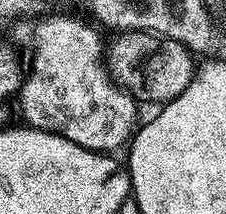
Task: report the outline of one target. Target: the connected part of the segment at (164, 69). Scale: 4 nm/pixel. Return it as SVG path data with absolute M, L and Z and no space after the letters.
M139 29L122 31L104 53L104 66L111 81L125 89L139 102L158 101L165 103L176 99L188 83L192 83L196 68L195 58L186 46L171 37L160 37L157 33L145 33Z

